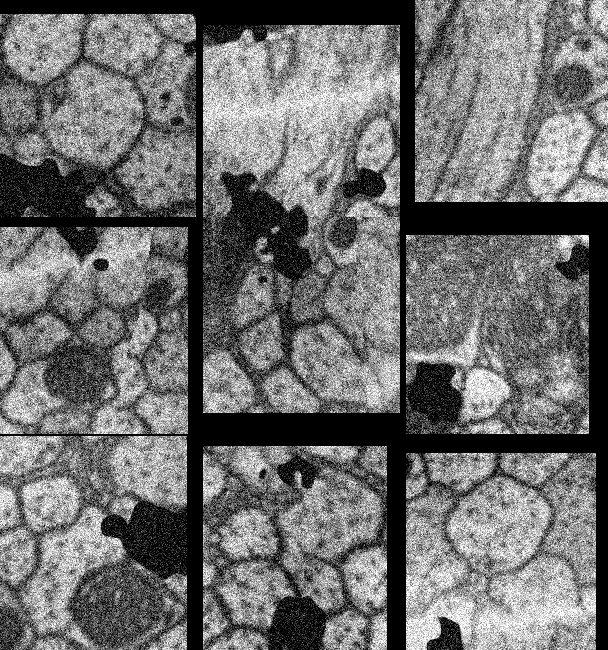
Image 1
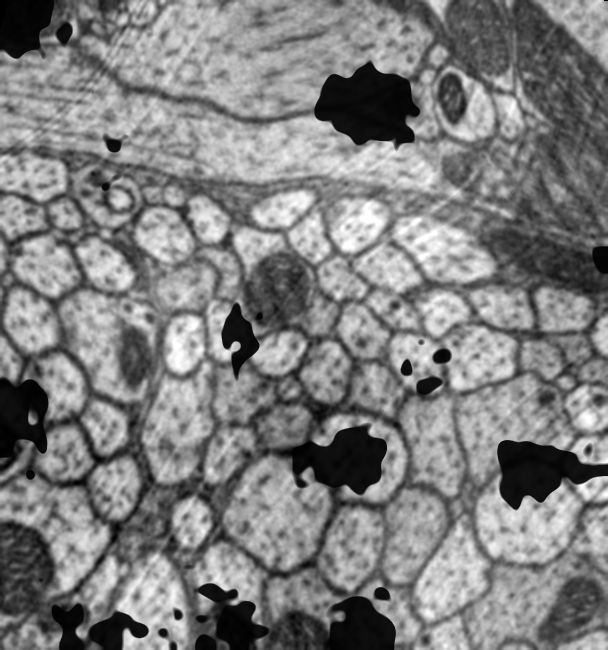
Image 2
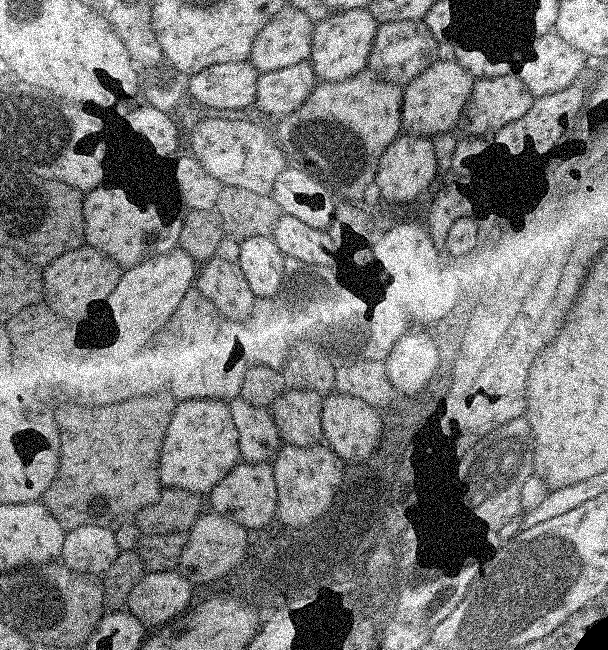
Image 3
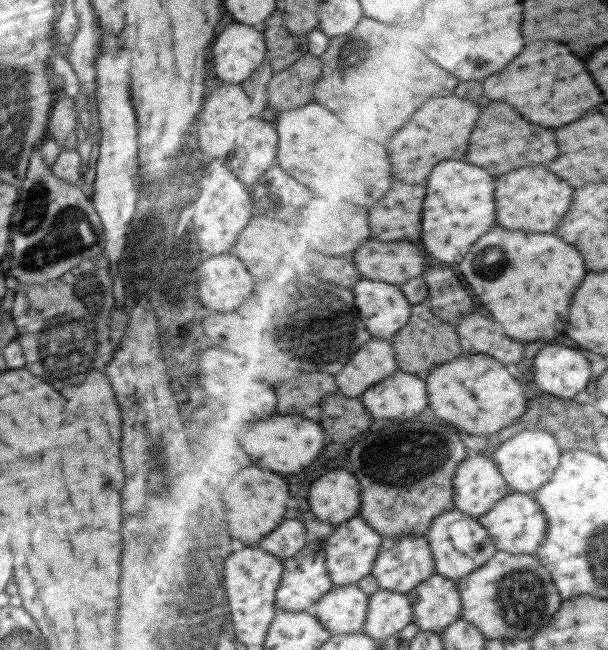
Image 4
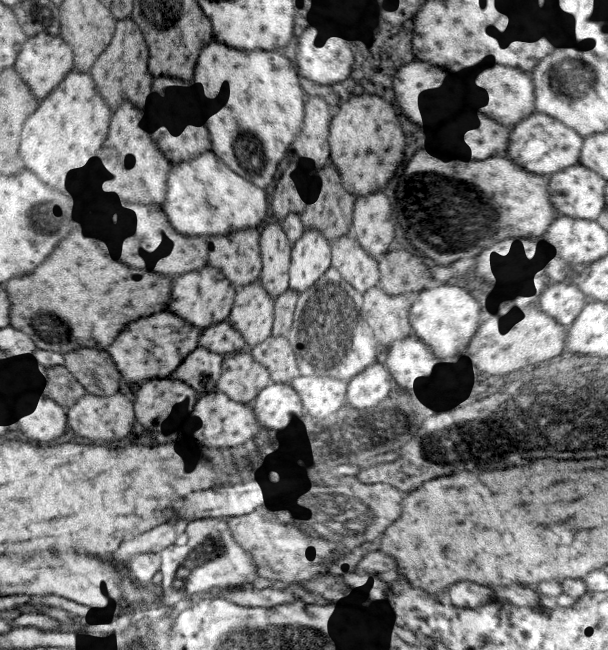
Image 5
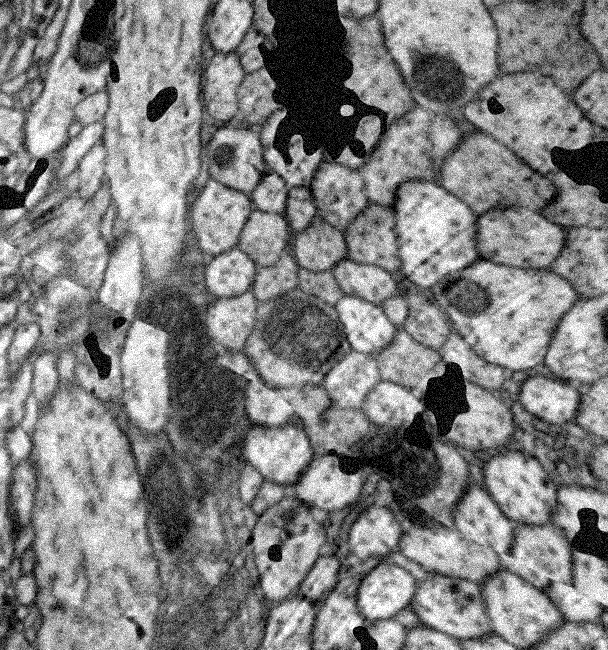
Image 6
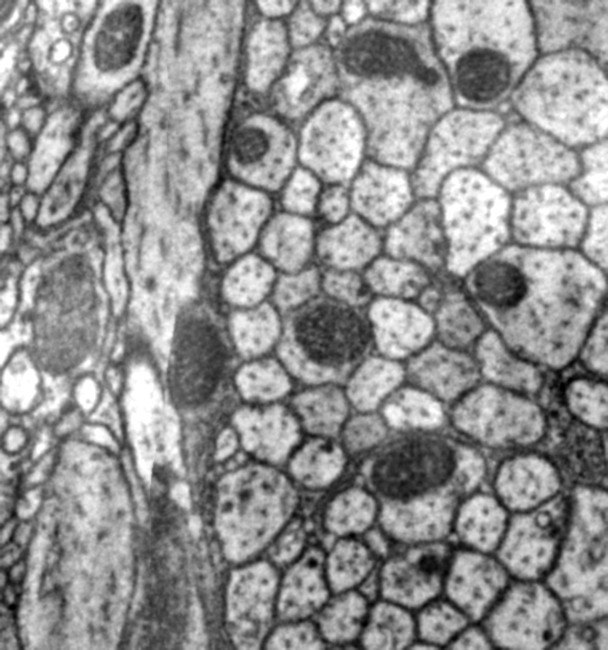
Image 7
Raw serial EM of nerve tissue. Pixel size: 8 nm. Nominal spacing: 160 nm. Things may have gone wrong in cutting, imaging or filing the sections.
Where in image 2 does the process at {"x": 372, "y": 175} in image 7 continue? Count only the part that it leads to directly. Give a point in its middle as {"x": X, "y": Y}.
{"x": 414, "y": 358}

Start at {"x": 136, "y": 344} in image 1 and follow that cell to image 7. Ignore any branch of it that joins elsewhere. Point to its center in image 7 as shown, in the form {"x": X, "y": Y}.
{"x": 399, "y": 328}

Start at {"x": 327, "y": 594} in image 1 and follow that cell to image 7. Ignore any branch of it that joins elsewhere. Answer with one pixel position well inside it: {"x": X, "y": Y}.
{"x": 412, "y": 577}

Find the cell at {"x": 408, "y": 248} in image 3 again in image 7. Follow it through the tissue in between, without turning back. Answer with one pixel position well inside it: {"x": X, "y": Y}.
{"x": 317, "y": 464}

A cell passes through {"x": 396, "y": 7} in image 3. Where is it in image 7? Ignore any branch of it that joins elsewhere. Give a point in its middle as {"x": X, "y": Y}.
{"x": 439, "y": 622}

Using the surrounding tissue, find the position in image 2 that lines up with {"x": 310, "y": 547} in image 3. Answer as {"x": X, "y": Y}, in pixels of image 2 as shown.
{"x": 497, "y": 241}

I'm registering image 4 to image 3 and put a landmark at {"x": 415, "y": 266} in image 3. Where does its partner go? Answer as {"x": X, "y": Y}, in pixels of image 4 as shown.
{"x": 264, "y": 446}

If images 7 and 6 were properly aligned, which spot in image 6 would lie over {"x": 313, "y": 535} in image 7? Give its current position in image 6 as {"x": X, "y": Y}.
{"x": 351, "y": 562}

